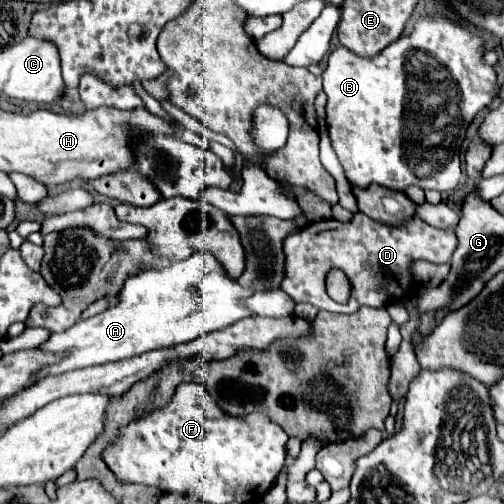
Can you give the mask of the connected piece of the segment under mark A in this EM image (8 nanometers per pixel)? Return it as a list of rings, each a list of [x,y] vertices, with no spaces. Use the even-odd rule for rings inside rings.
[[[196,252],[164,270],[142,272],[126,280],[116,306],[110,306],[88,320],[76,322],[66,332],[52,334],[52,338],[40,348],[50,352],[70,350],[70,354],[62,362],[40,370],[36,378],[116,362],[134,354],[144,354],[148,350],[184,344],[214,330],[224,330],[242,318],[254,316],[244,306],[244,300],[252,294],[254,290],[240,286],[238,280],[232,280],[226,274],[226,270],[210,252]]]

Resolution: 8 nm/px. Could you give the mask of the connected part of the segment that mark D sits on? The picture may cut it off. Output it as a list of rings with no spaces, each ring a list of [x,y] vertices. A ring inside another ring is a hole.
[[[356,212],[350,222],[318,220],[286,238],[286,274],[280,288],[294,302],[310,302],[318,310],[338,314],[354,314],[360,306],[382,308],[412,290],[414,280],[408,268],[414,260],[428,260],[434,264],[450,262],[456,246],[458,240],[454,230],[434,228],[418,216],[410,218],[406,226],[382,226],[382,222],[374,222],[362,212]],[[332,268],[340,268],[348,276],[350,298],[346,304],[334,302],[326,292],[326,276]]]

